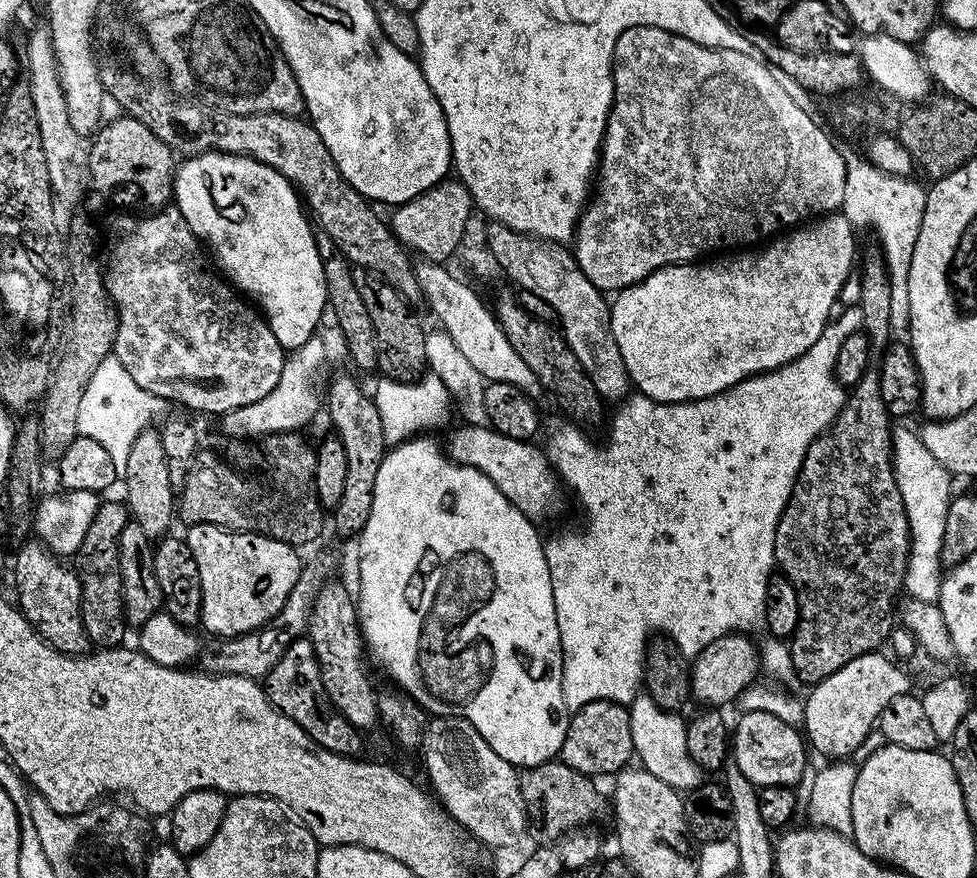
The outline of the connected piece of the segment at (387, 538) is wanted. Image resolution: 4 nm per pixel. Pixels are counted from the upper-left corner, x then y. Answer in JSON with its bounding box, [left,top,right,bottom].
[358,438,570,770]

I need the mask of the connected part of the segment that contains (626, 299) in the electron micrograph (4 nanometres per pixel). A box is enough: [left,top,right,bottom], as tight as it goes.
[610,214,857,404]

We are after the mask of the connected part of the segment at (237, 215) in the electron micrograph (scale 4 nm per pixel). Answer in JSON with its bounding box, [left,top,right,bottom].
[174,152,328,349]

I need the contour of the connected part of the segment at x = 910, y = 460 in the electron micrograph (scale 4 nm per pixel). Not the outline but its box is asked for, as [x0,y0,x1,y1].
[892,426,954,604]

